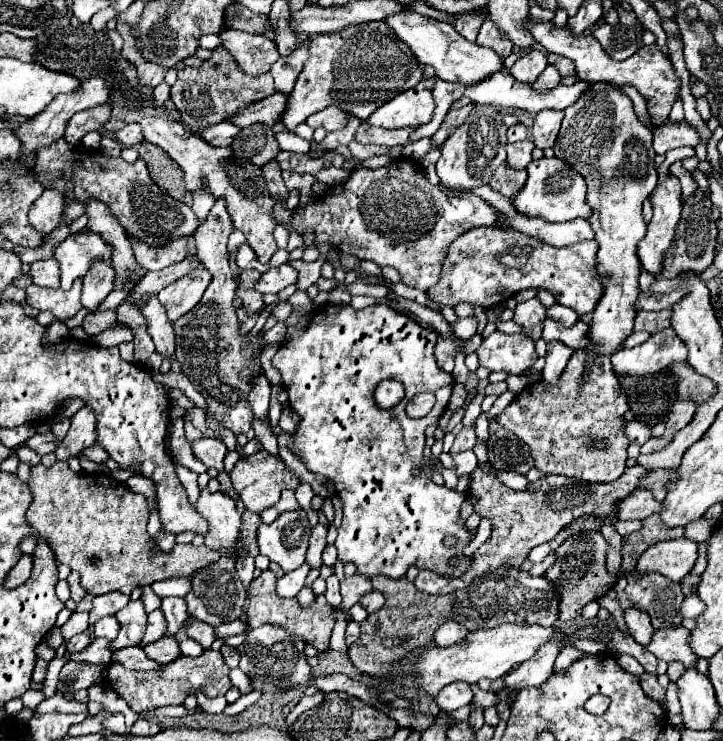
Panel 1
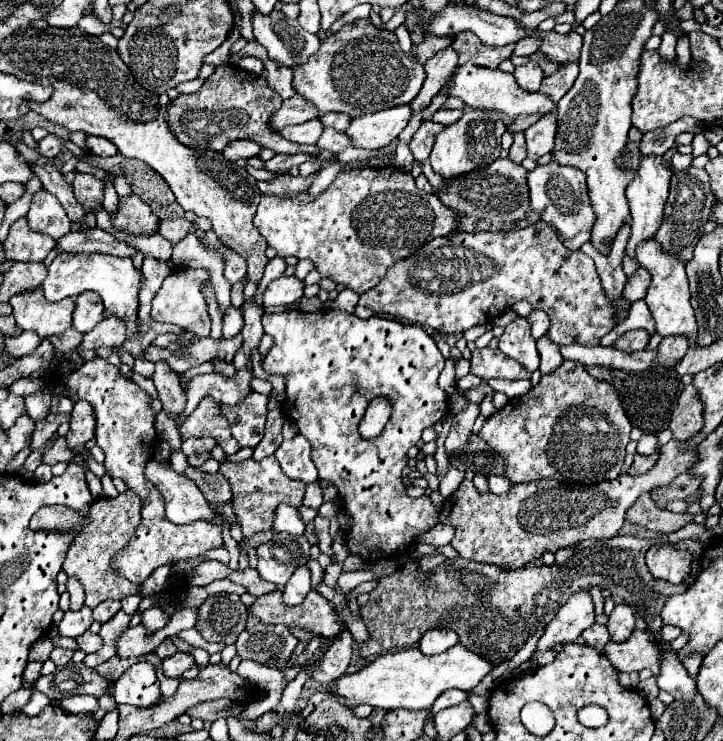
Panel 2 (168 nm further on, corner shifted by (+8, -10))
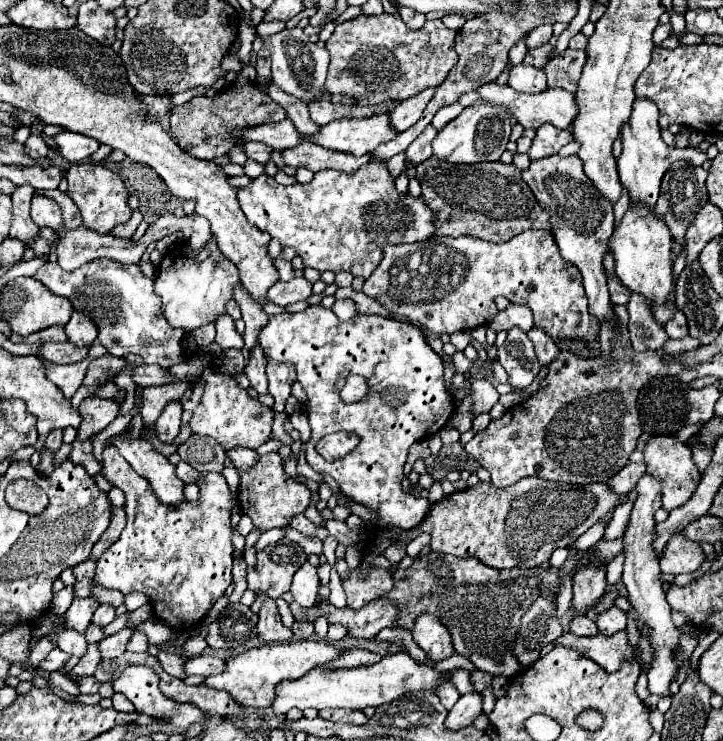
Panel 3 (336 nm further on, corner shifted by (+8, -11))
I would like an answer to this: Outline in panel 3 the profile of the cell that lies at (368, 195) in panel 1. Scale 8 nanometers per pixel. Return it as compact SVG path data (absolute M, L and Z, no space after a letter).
M364 165L358 173L344 175L342 171L320 171L306 185L278 185L272 177L260 175L246 187L238 189L238 201L248 221L270 237L278 239L282 247L294 247L306 267L318 271L350 271L354 277L368 279L382 259L382 247L378 243L414 243L424 241L434 233L432 211L420 197L400 195L386 165Z

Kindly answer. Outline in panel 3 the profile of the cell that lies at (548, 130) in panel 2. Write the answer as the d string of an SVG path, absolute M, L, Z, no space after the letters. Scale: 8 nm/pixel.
M542 125L536 131L536 137L532 141L530 147L530 159L540 159L540 157L548 157L558 153L564 145L568 145L572 141L572 131L564 131L564 129L556 129L552 125Z

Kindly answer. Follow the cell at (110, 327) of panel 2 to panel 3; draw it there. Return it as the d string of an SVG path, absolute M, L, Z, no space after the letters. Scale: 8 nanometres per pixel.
M44 343L38 351L38 357L42 357L46 363L78 363L80 359L86 359L86 351L80 351L78 347L72 347L72 343Z

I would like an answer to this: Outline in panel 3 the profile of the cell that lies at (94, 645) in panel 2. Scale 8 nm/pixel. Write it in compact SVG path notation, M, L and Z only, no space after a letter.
M64 629L58 637L56 637L56 647L62 649L64 653L68 655L76 655L76 657L82 657L88 643L86 643L86 637L78 631L72 631L72 629Z

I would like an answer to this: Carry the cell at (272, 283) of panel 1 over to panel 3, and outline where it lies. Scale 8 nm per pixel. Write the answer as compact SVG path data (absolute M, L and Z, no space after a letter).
M294 277L290 281L278 281L270 291L268 291L268 299L276 305L290 305L302 299L308 299L312 295L312 283L308 283L304 277Z

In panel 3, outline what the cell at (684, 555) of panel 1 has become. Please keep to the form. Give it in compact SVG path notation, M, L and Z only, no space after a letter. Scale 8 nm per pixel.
M674 535L660 559L660 571L672 575L694 573L704 559L706 557L702 553L700 541L690 541L684 535Z

